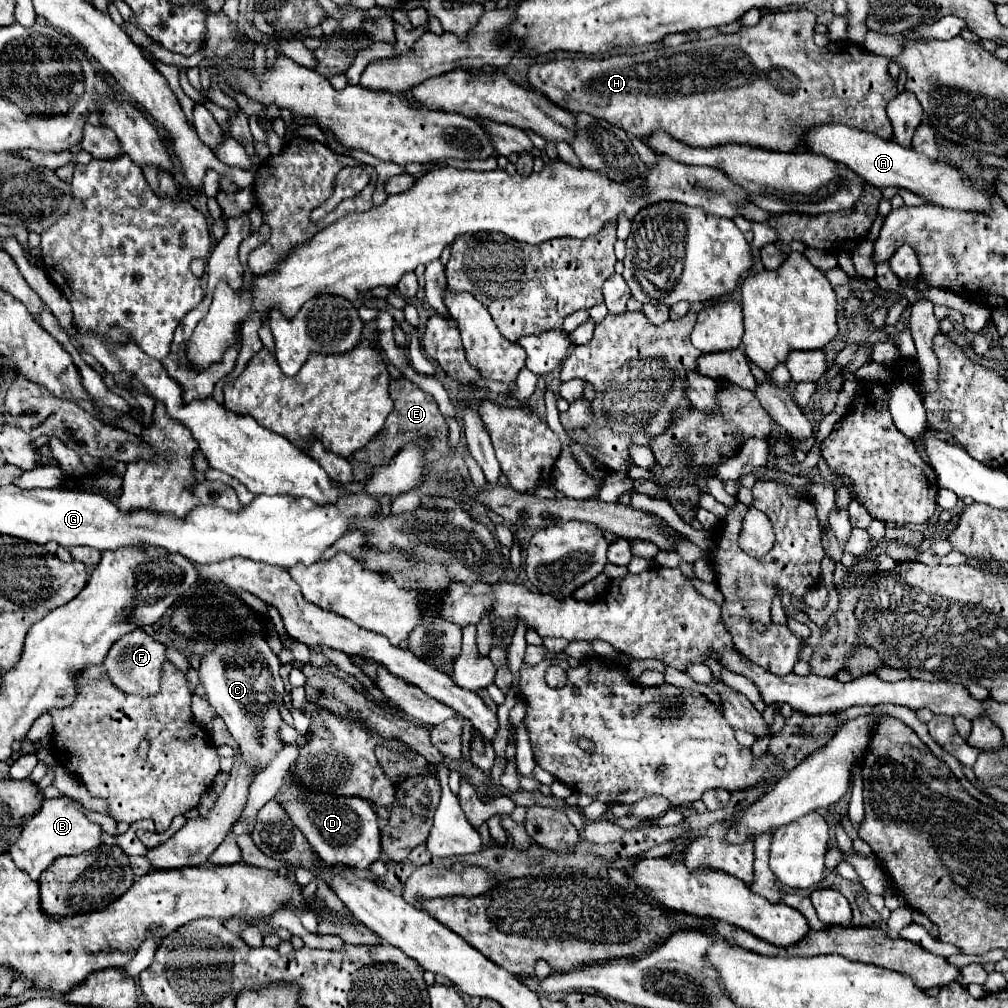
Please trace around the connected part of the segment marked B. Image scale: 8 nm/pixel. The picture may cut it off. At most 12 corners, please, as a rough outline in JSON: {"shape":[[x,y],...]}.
{"shape":[[73,797],[45,799],[11,847],[39,875],[59,855],[103,845]]}

